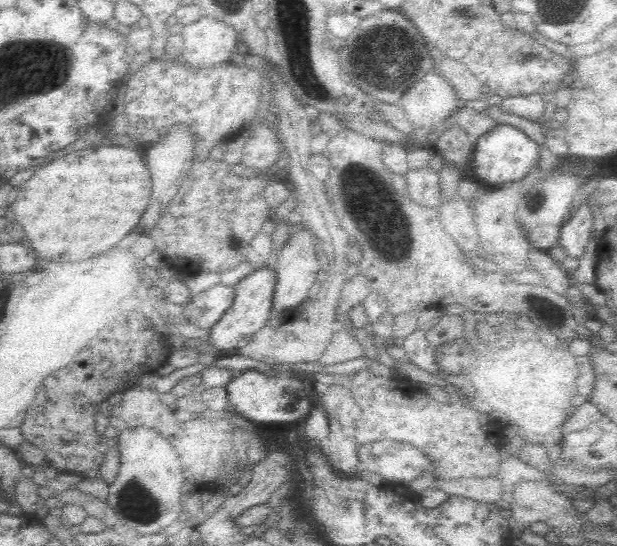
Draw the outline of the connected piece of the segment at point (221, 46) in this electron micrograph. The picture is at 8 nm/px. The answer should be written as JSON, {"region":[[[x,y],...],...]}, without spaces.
{"region":[[[214,16],[202,17],[196,22],[192,22],[192,29],[184,27],[184,49],[182,53],[186,55],[186,59],[180,61],[188,61],[190,67],[203,68],[204,66],[213,66],[226,61],[234,61],[241,57],[241,46],[236,29],[230,24],[223,22]]]}

